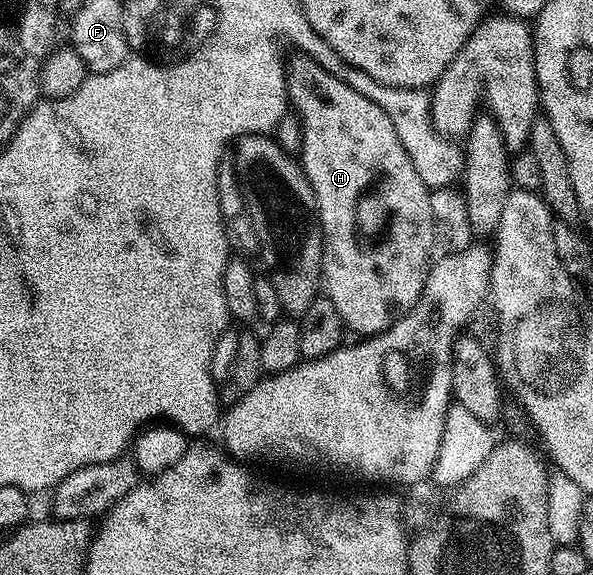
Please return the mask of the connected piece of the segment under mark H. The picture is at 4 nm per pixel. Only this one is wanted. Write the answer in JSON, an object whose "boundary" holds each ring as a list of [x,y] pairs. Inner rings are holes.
{"boundary":[[[297,55],[294,59],[288,60],[285,68],[285,88],[289,90],[289,102],[292,110],[301,120],[303,141],[299,152],[299,162],[305,171],[311,189],[315,193],[317,216],[321,222],[321,236],[325,246],[321,262],[324,298],[329,299],[331,305],[335,305],[335,309],[339,309],[339,317],[345,322],[346,328],[350,332],[358,331],[358,336],[361,337],[381,335],[387,329],[391,329],[391,325],[395,325],[395,321],[402,319],[413,308],[415,301],[419,301],[419,297],[423,293],[423,285],[427,281],[427,273],[435,259],[435,254],[433,255],[435,224],[429,200],[430,188],[425,186],[411,161],[411,157],[403,149],[403,145],[399,141],[399,133],[395,133],[395,125],[391,121],[391,117],[387,117],[387,113],[383,113],[383,109],[379,105],[371,102],[368,94],[356,91],[351,84],[344,83],[339,76],[332,75],[327,68],[320,67],[315,60],[308,59],[305,55]]]}

